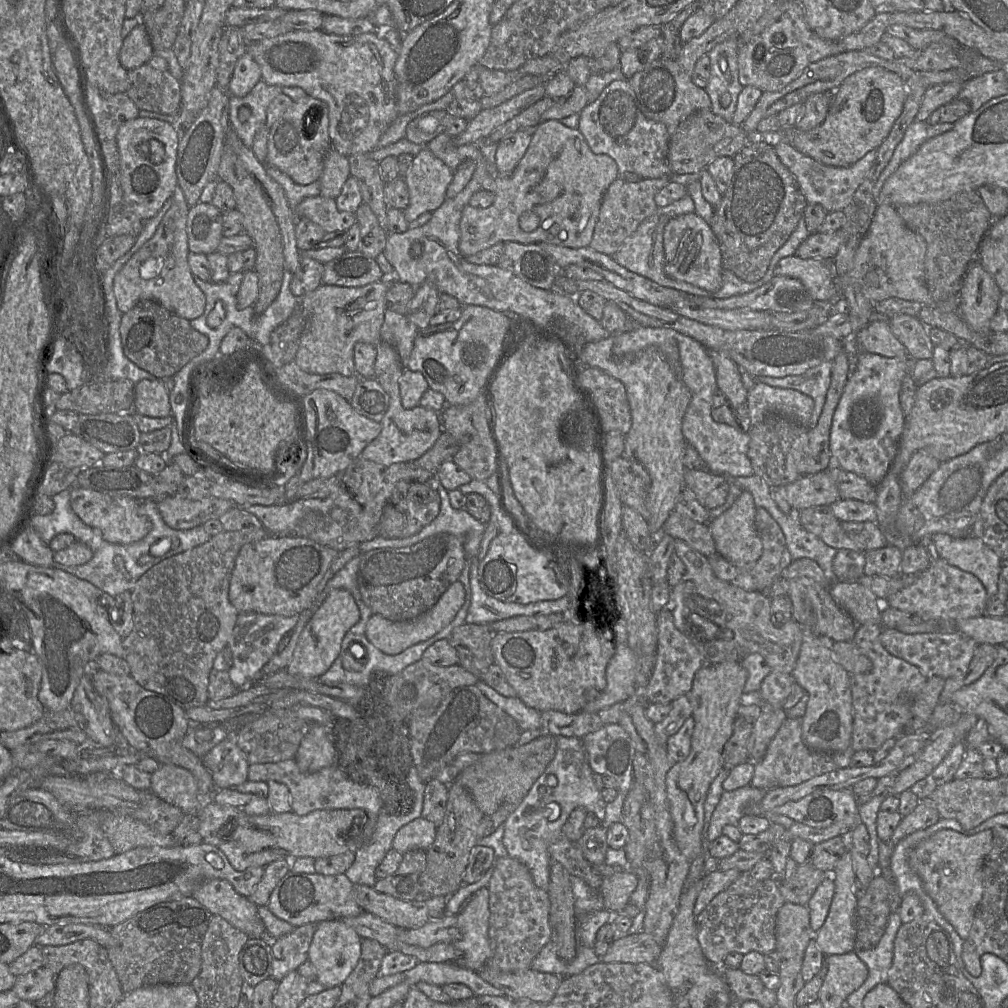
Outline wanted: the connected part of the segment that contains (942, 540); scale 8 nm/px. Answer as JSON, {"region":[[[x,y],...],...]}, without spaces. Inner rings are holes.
{"region":[[[936,533],[929,540],[935,557],[975,575],[985,587],[988,599],[995,598],[1001,559],[980,538]]]}

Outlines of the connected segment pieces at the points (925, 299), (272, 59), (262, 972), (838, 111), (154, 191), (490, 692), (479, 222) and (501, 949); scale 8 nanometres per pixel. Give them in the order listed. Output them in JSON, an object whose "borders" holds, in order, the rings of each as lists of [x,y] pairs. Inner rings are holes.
{"borders":[[[[877,205],[869,228],[854,256],[849,276],[872,302],[889,297],[911,301],[916,306],[934,305],[924,279],[926,241],[909,229],[892,205]]],[[[289,31],[249,42],[246,52],[260,66],[262,80],[267,84],[300,87],[327,103],[331,146],[346,157],[373,151],[383,132],[399,116],[394,73],[398,49],[391,46],[381,31],[359,35]]],[[[249,938],[239,954],[239,969],[245,982],[255,987],[271,977],[273,953],[271,941]]],[[[878,67],[866,68],[848,76],[833,92],[827,116],[819,126],[808,131],[799,130],[795,126],[784,127],[780,128],[777,133],[769,134],[763,139],[782,139],[801,153],[824,165],[849,167],[869,151],[879,148],[889,135],[895,120],[900,116],[906,98],[907,88],[896,73]]],[[[138,116],[120,125],[116,141],[120,154],[120,184],[124,199],[135,214],[147,221],[172,197],[178,185],[175,167],[179,133],[169,122]]],[[[478,680],[476,686],[490,701],[510,715],[521,731],[541,729],[541,713],[527,706],[519,697],[502,696],[482,680]]],[[[549,119],[541,121],[532,130],[529,146],[513,173],[508,177],[499,174],[494,174],[493,177],[495,198],[492,205],[487,208],[466,205],[462,211],[458,248],[463,257],[505,242],[546,242],[569,248],[587,247],[592,238],[603,194],[619,175],[615,161],[606,154],[592,152],[578,128],[569,128],[559,120]],[[527,211],[534,212],[539,217],[539,224],[533,231],[525,231],[519,224],[520,216]]],[[[510,856],[496,858],[489,891],[490,957],[486,964],[503,972],[518,972],[531,968],[532,961],[551,941],[548,892],[537,887],[527,866]]]]}

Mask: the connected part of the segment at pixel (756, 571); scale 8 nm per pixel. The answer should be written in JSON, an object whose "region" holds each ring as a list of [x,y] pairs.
{"region":[[[756,507],[755,526],[763,544],[762,554],[755,563],[749,566],[739,567],[727,561],[718,553],[708,557],[708,562],[715,576],[720,580],[746,591],[765,592],[778,578],[781,577],[782,570],[793,560],[786,546],[786,540],[781,528],[763,507]]]}

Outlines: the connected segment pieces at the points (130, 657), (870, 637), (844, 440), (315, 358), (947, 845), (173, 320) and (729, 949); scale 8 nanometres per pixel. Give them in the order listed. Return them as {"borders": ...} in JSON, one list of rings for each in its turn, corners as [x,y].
{"borders":[[[[265,528],[222,531],[199,546],[155,564],[137,580],[131,590],[133,629],[122,639],[122,646],[130,675],[139,685],[167,697],[184,710],[206,705],[214,659],[227,646],[239,614],[228,595],[235,560],[245,544],[270,535]]],[[[864,623],[857,626],[852,640],[859,650],[872,662],[869,672],[850,674],[850,688],[852,697],[852,740],[851,748],[854,752],[867,750],[874,752],[891,738],[897,738],[905,732],[905,725],[911,717],[913,702],[924,687],[927,678],[919,669],[907,661],[890,654],[880,641],[883,627],[881,623]]],[[[860,352],[833,415],[830,433],[833,462],[864,477],[874,486],[889,471],[897,454],[906,421],[899,394],[903,378],[910,374],[911,363],[907,355],[889,358]]],[[[378,281],[363,287],[341,287],[321,284],[300,299],[305,327],[301,334],[296,364],[310,374],[356,374],[354,346],[358,342],[376,345],[386,311],[386,293],[392,283]]],[[[942,829],[915,845],[908,856],[910,868],[919,876],[924,890],[959,936],[969,937],[977,907],[983,896],[983,863],[992,848],[992,830],[963,835]]],[[[140,300],[122,315],[120,336],[125,356],[158,379],[173,377],[209,344],[208,337],[195,330],[189,320],[171,313],[154,300]]],[[[741,873],[695,918],[697,941],[709,964],[720,966],[729,953],[744,955],[756,951],[765,955],[775,951],[776,915],[785,903],[778,881],[776,878],[755,880],[748,873]]]]}

